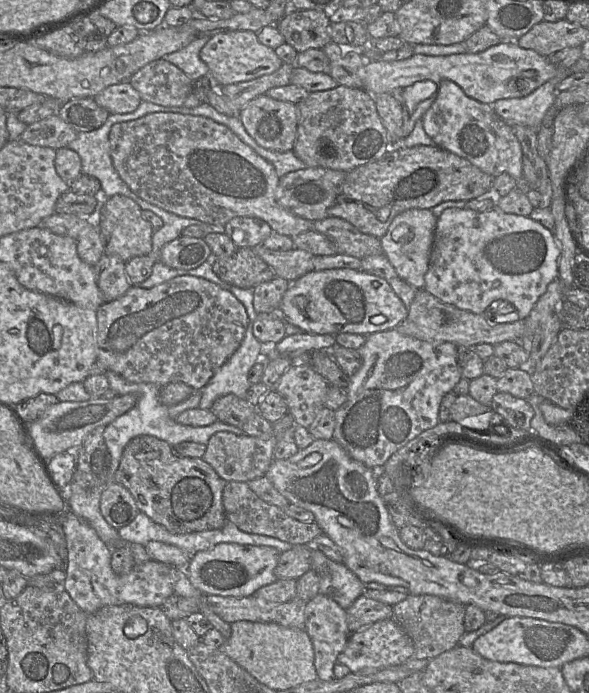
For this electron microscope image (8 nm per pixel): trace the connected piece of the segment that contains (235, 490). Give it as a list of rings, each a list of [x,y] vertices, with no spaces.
[[[227,482],[222,493],[222,503],[227,521],[246,533],[274,537],[292,545],[313,545],[314,539],[323,533],[315,521],[310,523],[296,520],[282,508],[265,502],[246,482]]]

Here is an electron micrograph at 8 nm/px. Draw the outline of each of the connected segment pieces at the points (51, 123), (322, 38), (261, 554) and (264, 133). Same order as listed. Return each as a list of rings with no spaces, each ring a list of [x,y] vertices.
[[[58,115],[29,124],[19,140],[26,144],[50,147],[54,150],[67,147],[77,136],[77,132],[62,121]]]
[[[296,10],[286,13],[275,25],[284,37],[285,42],[298,53],[311,48],[322,49],[331,41],[329,13],[322,10]]]
[[[220,543],[211,550],[194,554],[186,572],[191,584],[204,595],[247,597],[277,580],[275,569],[279,556],[280,552],[270,546]]]
[[[265,94],[238,112],[247,133],[262,147],[279,152],[293,150],[297,136],[297,108]]]

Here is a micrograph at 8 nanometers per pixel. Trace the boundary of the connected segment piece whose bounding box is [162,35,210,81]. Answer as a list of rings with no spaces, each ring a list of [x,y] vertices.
[[[208,35],[197,37],[183,48],[169,54],[165,54],[162,59],[177,66],[192,81],[203,76],[208,76],[209,69],[200,59],[199,53],[209,39],[210,37]]]

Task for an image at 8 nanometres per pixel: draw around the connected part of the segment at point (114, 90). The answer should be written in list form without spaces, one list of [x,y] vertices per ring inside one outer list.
[[[129,81],[111,85],[94,97],[95,102],[109,114],[124,114],[136,110],[141,103],[141,96]]]

